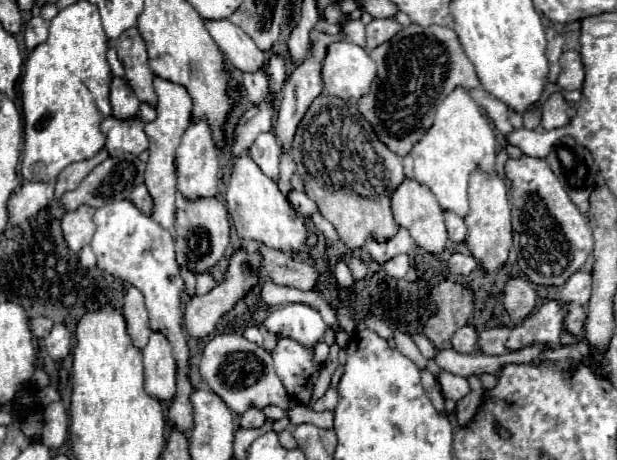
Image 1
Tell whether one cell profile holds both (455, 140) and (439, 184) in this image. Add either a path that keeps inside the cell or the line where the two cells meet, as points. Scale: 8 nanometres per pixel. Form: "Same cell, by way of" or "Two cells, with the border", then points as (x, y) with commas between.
Same cell, by way of (446, 166)

